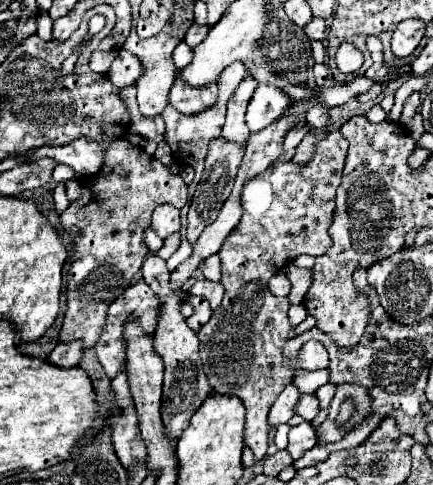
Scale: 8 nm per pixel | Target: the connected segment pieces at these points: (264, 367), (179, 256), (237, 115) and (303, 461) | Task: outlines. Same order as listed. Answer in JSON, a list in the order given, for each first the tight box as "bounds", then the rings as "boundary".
[{"bounds":[197,130,347,462],"boundary":[[[339,130],[329,132],[325,138],[321,138],[315,144],[315,156],[307,164],[293,164],[291,160],[287,162],[275,162],[271,168],[267,168],[263,174],[251,178],[241,194],[243,202],[243,216],[241,222],[235,226],[235,232],[231,232],[225,240],[225,244],[219,250],[221,258],[221,270],[223,270],[223,280],[221,284],[225,286],[225,298],[221,306],[213,312],[211,320],[197,332],[199,336],[199,356],[203,362],[203,370],[209,380],[209,394],[221,394],[221,396],[237,396],[245,410],[245,444],[253,450],[255,462],[265,458],[267,452],[267,414],[271,404],[277,400],[279,392],[287,384],[291,384],[291,378],[297,368],[305,370],[319,370],[329,366],[329,356],[327,350],[319,342],[307,342],[299,356],[293,360],[287,360],[283,356],[283,346],[289,338],[291,324],[287,320],[287,310],[289,310],[289,300],[287,298],[277,298],[269,292],[267,282],[269,278],[279,272],[279,266],[287,266],[293,262],[293,258],[301,254],[311,254],[311,256],[321,256],[329,246],[329,226],[333,222],[333,208],[335,208],[335,192],[337,186],[341,184],[343,176],[343,164],[347,156],[347,140]]]},{"bounds":[167,204,193,272],"boundary":[[[186,204],[183,207],[183,210],[180,210],[180,217],[181,217],[181,228],[179,233],[181,234],[181,248],[167,260],[167,268],[169,268],[169,272],[173,272],[183,260],[187,260],[189,256],[191,256],[191,252],[193,252],[193,246],[187,242],[186,239],[186,232],[187,232],[187,214],[189,211],[190,204]]]},{"bounds":[223,72,257,144],"boundary":[[[247,72],[243,82],[239,84],[239,88],[235,90],[235,94],[229,98],[227,104],[227,120],[223,126],[223,138],[237,142],[237,144],[245,144],[249,138],[249,128],[245,124],[245,108],[253,96],[257,88],[257,80]]]},{"bounds":[293,446,329,468],"boundary":[[[315,446],[315,450],[309,450],[309,452],[307,452],[303,458],[295,460],[295,462],[293,462],[293,466],[295,466],[295,468],[303,468],[303,466],[319,464],[319,462],[327,460],[327,456],[329,456],[329,450],[327,450],[327,446]]]}]

